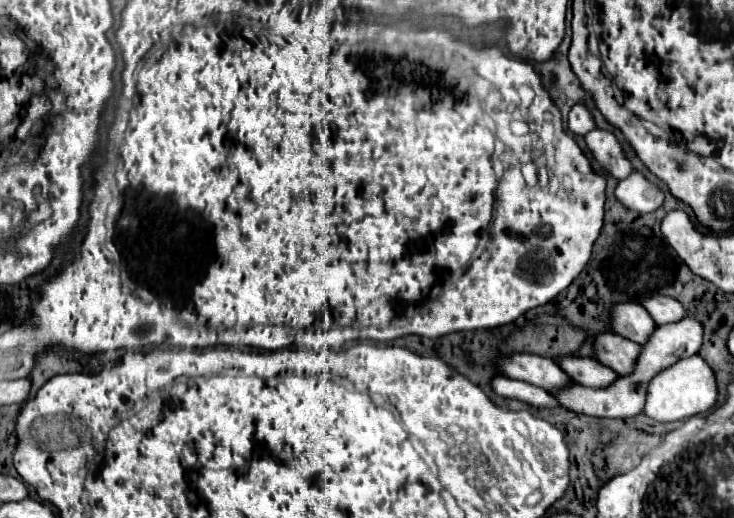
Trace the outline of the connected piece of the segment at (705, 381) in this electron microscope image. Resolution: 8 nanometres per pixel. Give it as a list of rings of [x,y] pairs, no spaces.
[[[692,356],[688,360],[680,360],[672,368],[666,368],[656,376],[648,388],[646,398],[646,416],[656,422],[684,422],[698,414],[708,414],[718,404],[718,384],[712,368],[700,358]]]

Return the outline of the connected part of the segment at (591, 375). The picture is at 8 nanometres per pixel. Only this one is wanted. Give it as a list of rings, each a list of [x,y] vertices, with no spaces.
[[[562,358],[560,366],[568,376],[588,388],[608,388],[620,378],[612,368],[606,368],[594,358]]]

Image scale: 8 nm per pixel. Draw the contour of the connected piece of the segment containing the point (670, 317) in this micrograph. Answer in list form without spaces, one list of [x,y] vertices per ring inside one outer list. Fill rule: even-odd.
[[[654,296],[652,300],[644,300],[642,306],[650,312],[656,324],[674,324],[688,316],[684,306],[678,300],[672,300],[668,296]]]

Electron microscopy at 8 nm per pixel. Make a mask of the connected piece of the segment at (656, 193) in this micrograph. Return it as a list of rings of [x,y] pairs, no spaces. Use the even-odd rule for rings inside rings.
[[[634,170],[628,178],[624,178],[616,188],[616,198],[630,210],[646,214],[654,212],[664,202],[664,192],[652,184],[642,172]]]

